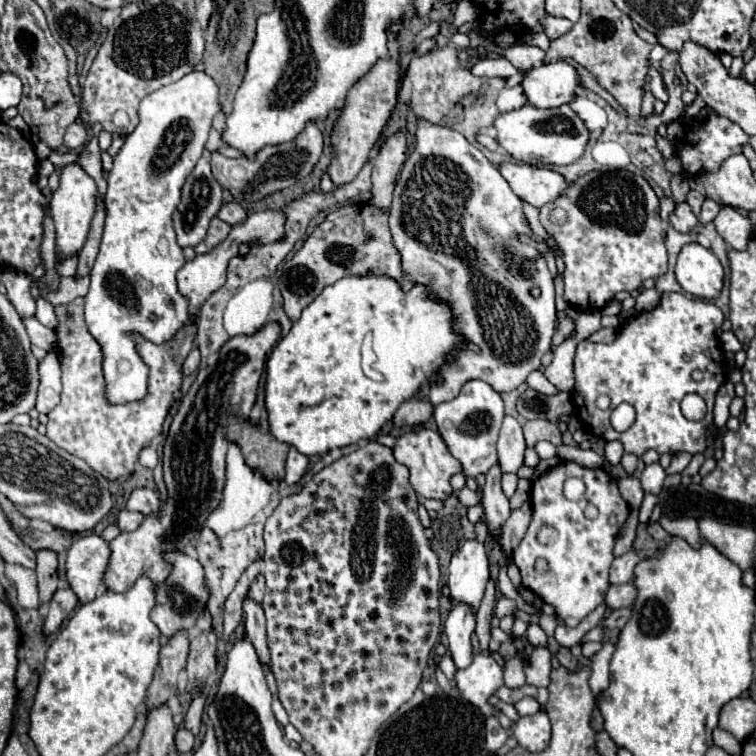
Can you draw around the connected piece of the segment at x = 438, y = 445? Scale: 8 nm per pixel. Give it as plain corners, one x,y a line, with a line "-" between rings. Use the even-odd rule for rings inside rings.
422,429
422,431
404,433
394,447
394,457
398,463
410,469
410,485
414,487
416,493
428,499
442,499
442,501
446,501
452,495
450,477
454,473
460,473
462,467
458,465
458,461
454,461
454,457
450,457
450,451
446,449
446,443
442,441
438,431

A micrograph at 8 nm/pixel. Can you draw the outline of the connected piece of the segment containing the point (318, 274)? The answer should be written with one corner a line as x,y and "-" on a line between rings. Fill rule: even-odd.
360,201
332,211
326,221
314,229
302,249
284,263
282,275
278,279
278,289
284,297
284,311
290,321
298,321
302,309
308,307
322,293
324,287
342,277
378,275
400,281
400,257
390,241
386,219
386,213
378,213
378,209
370,209
370,203

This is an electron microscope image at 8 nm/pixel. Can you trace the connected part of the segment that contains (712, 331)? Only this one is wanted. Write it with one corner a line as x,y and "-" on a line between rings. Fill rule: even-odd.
664,293
656,309
638,313
630,323
622,325
614,343
582,341
576,349
576,387
572,391
578,419
594,437
606,441
618,439
624,443
626,453
638,457
648,449
670,455
678,451
702,453
708,441
708,427
712,425
714,397
726,379
726,361
716,337
722,323
724,315
712,301
688,299
682,293
-
696,369
704,373
702,381
692,379
692,371
-
688,393
696,393
706,401
708,409
702,421
688,421
682,415
680,401
-
598,395
610,397
606,411
596,407
-
624,401
636,409
636,421
628,431
618,433
610,425
610,413

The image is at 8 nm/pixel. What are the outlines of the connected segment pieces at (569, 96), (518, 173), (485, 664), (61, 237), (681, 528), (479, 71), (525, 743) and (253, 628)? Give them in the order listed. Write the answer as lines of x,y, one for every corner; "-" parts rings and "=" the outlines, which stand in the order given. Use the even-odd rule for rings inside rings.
552,61
528,71
522,87
534,107
554,109
574,101
576,89
580,87
580,75
566,61
=
500,163
498,171
510,183
510,189
532,207
542,207
566,189
566,181
560,173
548,167
534,167
526,163
=
478,653
468,669
456,671
458,693
462,699
478,707
485,717
493,716
494,709
486,701
504,685
502,675
502,665
490,653
=
74,163
62,167
60,187
50,201
52,219
54,219
54,225
56,225
56,253
60,255
60,259
72,257
86,243
90,221
96,213
96,195
98,195
98,185
92,177
88,177
84,173
82,167
74,165
=
662,515
659,523
670,535
684,539
692,549
700,549
702,537
700,537
700,529
698,529
696,519
668,519
=
480,59
470,71
478,77
510,77
518,73
508,59
=
538,711
536,715
520,717
514,723
514,737
520,747
524,747
530,753
540,753
550,743
550,721
544,711
=
246,599
244,603
244,625
246,625
246,639
254,645
260,663
270,665
270,651
268,651
268,643
266,643
266,619
264,619
264,611
258,603

